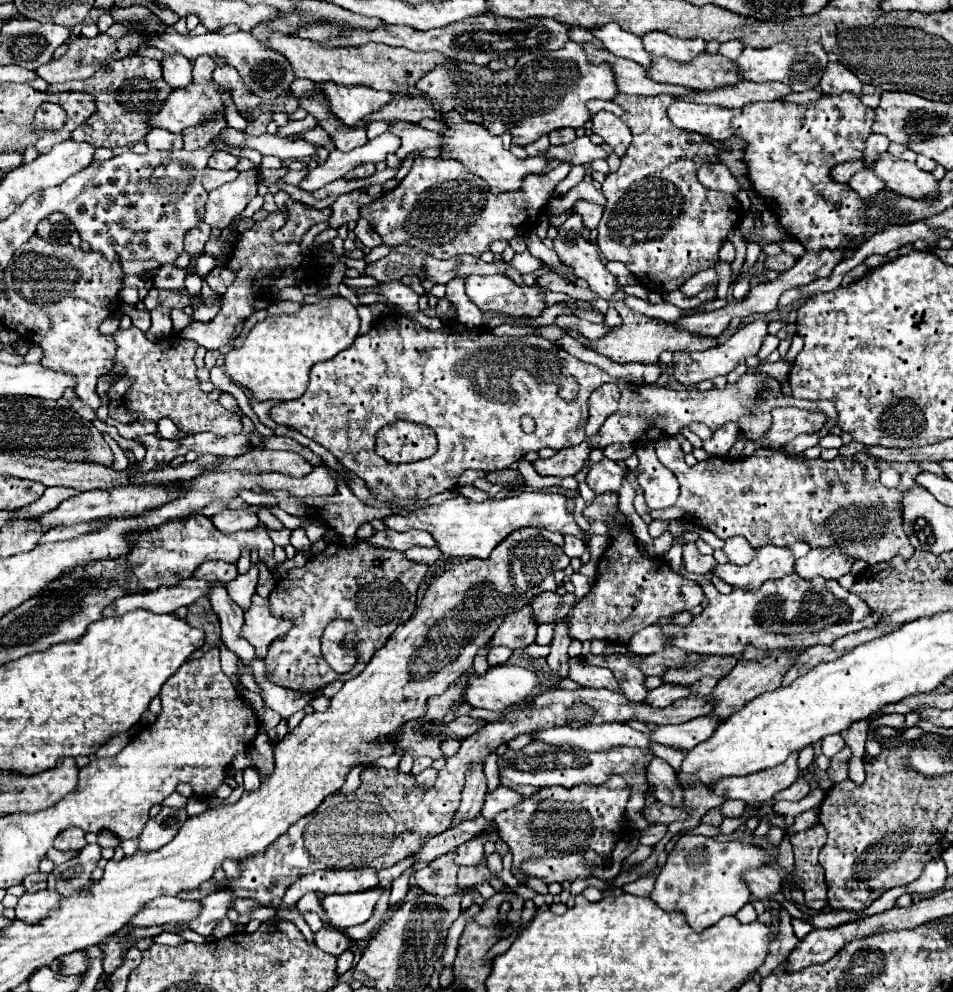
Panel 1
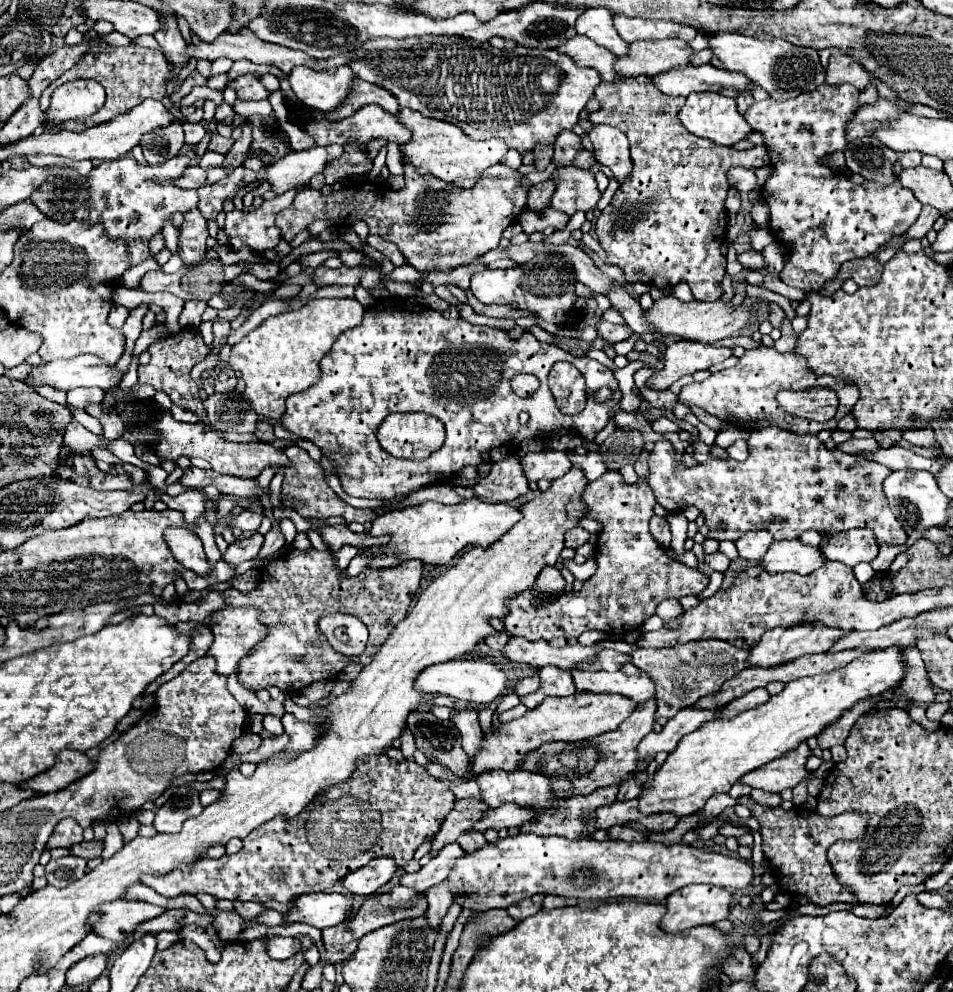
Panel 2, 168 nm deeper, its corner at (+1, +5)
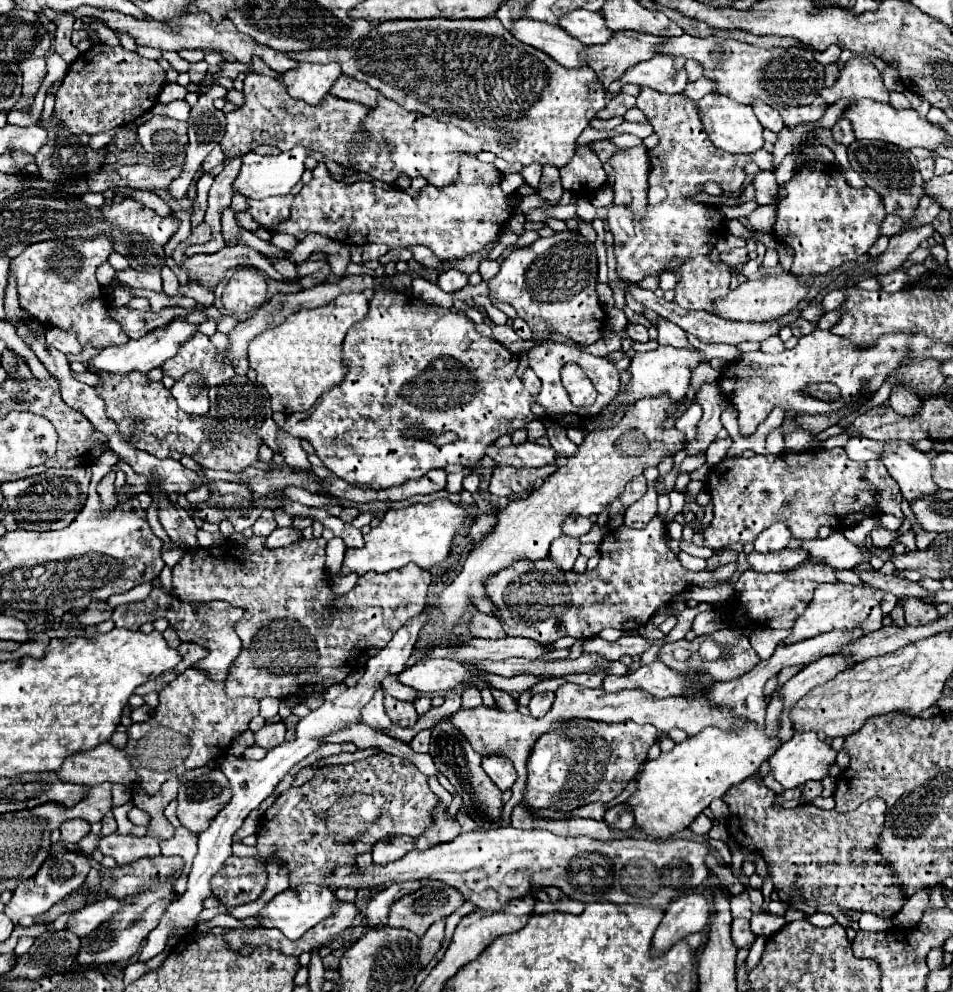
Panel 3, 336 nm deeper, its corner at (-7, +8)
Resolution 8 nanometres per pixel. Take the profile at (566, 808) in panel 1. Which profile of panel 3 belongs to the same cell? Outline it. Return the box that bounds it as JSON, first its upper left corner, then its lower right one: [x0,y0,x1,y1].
[483,756,517,790]

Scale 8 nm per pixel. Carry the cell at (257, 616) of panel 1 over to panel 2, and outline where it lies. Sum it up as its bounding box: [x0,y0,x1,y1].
[207,605,269,675]

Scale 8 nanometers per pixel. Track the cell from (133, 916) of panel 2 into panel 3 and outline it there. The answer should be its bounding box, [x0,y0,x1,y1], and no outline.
[65,898,121,936]

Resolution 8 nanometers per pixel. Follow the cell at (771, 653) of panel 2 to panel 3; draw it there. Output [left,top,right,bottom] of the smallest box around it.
[785,582,885,644]

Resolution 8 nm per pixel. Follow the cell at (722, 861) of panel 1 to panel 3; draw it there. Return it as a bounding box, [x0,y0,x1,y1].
[653,894,709,956]

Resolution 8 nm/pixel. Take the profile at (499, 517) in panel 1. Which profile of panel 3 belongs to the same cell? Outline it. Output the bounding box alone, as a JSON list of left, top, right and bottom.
[341,498,467,576]

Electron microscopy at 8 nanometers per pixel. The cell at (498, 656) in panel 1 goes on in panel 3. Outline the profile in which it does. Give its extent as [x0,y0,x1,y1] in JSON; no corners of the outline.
[469,612,507,640]

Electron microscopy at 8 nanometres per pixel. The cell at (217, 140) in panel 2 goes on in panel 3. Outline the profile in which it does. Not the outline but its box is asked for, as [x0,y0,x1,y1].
[221,74,369,168]

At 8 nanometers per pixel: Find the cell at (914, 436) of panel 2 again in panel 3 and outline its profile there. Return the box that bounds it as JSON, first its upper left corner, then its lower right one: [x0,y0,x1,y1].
[889,386,921,416]

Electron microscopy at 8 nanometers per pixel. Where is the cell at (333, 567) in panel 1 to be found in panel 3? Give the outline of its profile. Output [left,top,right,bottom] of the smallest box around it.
[173,536,431,698]

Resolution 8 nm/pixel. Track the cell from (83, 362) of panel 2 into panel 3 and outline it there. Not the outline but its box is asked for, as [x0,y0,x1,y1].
[91,318,197,374]

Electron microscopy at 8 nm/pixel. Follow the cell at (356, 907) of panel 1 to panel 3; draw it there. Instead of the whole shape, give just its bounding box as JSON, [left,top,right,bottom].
[257,884,337,940]

